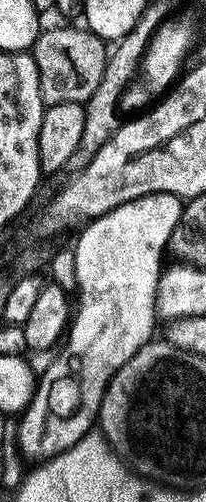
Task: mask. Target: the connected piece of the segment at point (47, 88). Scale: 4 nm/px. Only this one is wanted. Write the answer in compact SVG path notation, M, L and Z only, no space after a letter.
M42 29L31 47L37 65L41 101L46 106L72 102L85 104L103 78L107 50L101 47L104 46L102 39L81 30Z

